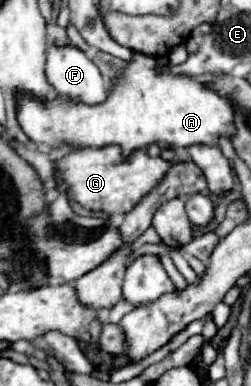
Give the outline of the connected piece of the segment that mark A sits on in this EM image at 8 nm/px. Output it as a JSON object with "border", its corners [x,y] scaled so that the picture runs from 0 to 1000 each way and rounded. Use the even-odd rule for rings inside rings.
{"border":[[[546,135],[498,181],[498,197],[458,218],[450,238],[410,269],[347,275],[251,249],[147,264],[124,249],[92,249],[76,259],[68,311],[147,378],[410,383],[434,373],[474,373],[498,404],[514,404],[538,383],[586,383],[610,368],[625,368],[641,383],[865,373],[873,352],[920,352],[936,342],[928,275],[904,254],[880,254],[777,202],[625,192],[618,150]]]}

